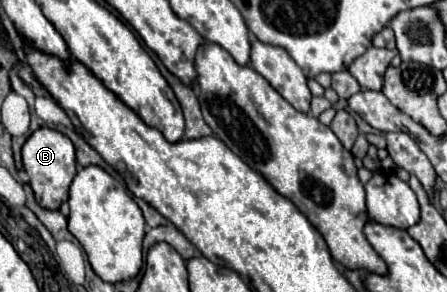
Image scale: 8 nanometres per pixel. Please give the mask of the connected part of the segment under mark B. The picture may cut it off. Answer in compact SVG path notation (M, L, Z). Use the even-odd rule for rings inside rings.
M42 126L26 140L22 146L22 162L24 170L30 176L30 186L34 190L36 202L46 210L60 210L64 202L68 202L68 190L76 176L76 154L74 144L62 132Z

